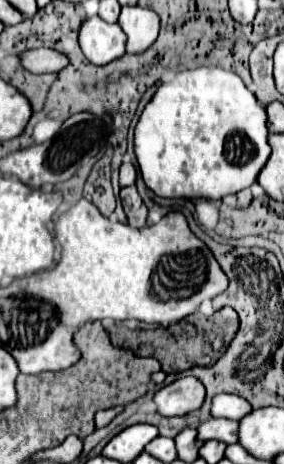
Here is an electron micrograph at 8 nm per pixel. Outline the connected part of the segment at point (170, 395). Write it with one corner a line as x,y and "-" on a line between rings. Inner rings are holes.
197,377
177,379
155,393
157,409
165,417
187,415
191,411
197,411
203,405
203,399
205,399
205,387

